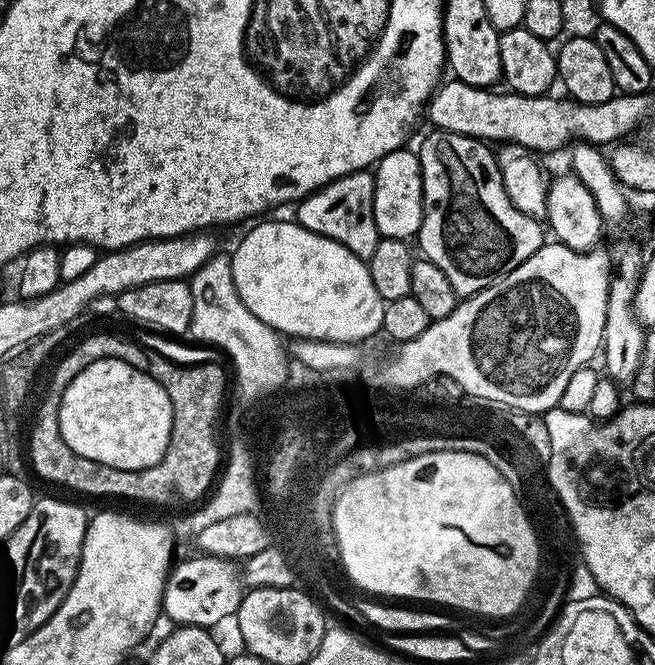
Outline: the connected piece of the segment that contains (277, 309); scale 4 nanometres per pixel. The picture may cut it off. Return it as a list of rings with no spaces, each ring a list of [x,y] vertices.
[[[291,219],[267,220],[253,223],[253,228],[241,238],[236,253],[230,256],[234,286],[250,314],[257,316],[277,334],[302,340],[360,344],[368,342],[364,340],[381,331],[386,301],[380,297],[378,290],[374,290],[374,281],[365,261],[346,250],[346,246],[314,234]]]

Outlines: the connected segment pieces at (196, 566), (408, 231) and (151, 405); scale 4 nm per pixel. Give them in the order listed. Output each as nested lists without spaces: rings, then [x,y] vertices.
[[[195,554],[189,560],[173,563],[169,573],[168,581],[164,584],[164,602],[162,605],[163,615],[169,616],[176,626],[189,624],[209,630],[215,629],[215,624],[223,620],[231,621],[240,608],[240,598],[244,595],[246,588],[242,583],[242,572],[237,561],[227,560],[225,556],[206,556]]]
[[[405,146],[386,154],[374,166],[374,222],[381,237],[411,241],[422,226],[424,187],[419,155]]]
[[[99,360],[86,366],[86,370],[79,372],[66,386],[60,399],[58,426],[66,446],[70,446],[74,454],[94,458],[94,462],[102,462],[118,470],[144,474],[155,469],[170,446],[172,407],[166,390],[162,390],[162,386],[158,386],[145,369],[135,368],[121,360]]]

